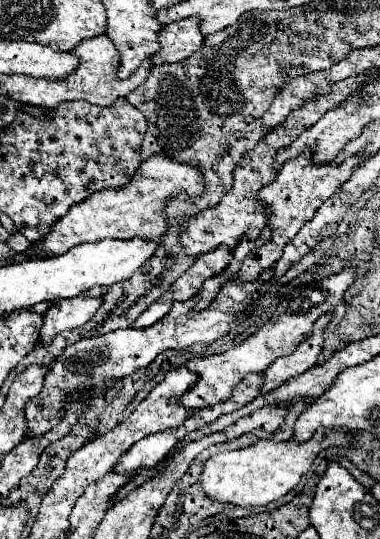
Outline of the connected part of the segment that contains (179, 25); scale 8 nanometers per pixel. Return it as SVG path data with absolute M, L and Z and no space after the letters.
M198 17L170 23L160 31L160 51L150 57L152 65L186 61L196 49L200 49L200 45L204 45L204 39Z

